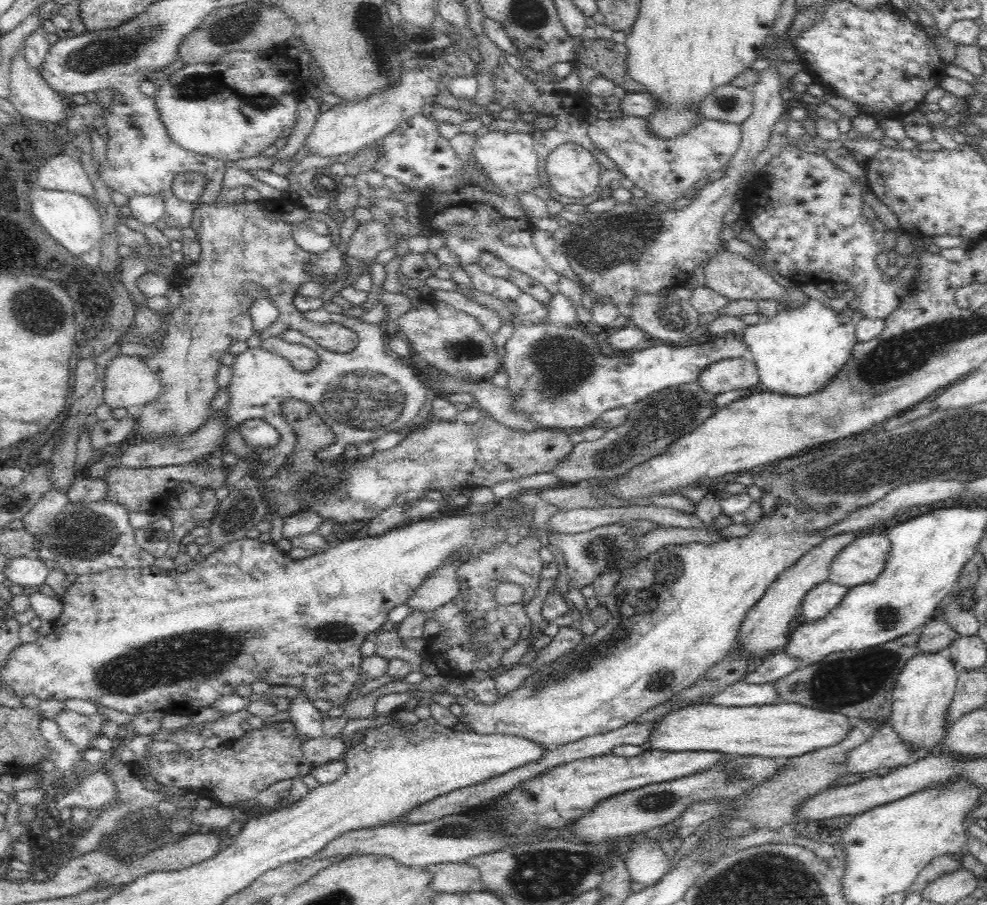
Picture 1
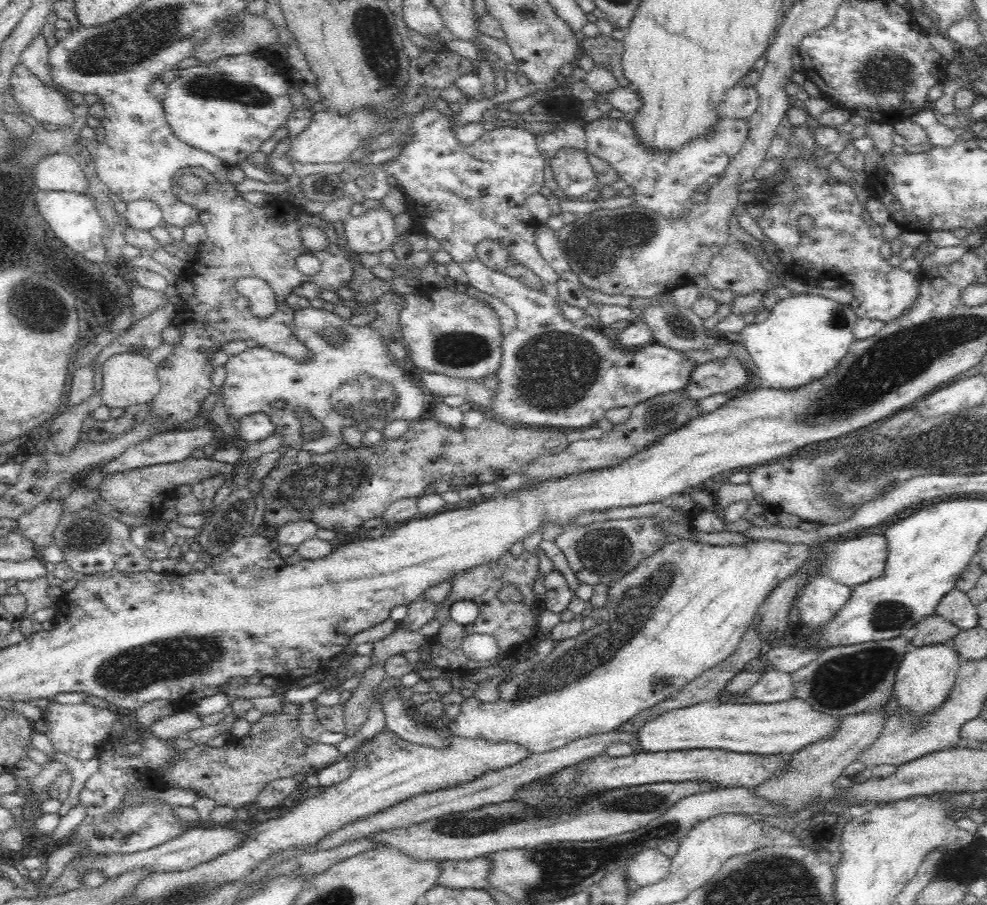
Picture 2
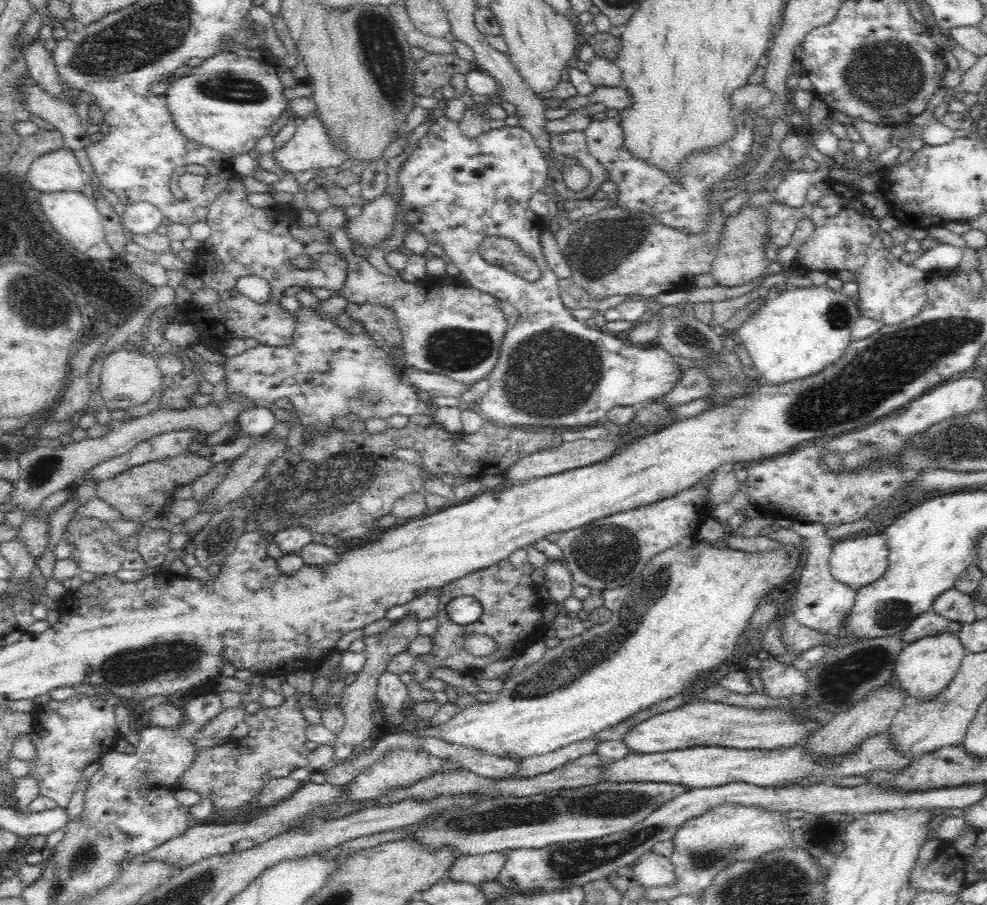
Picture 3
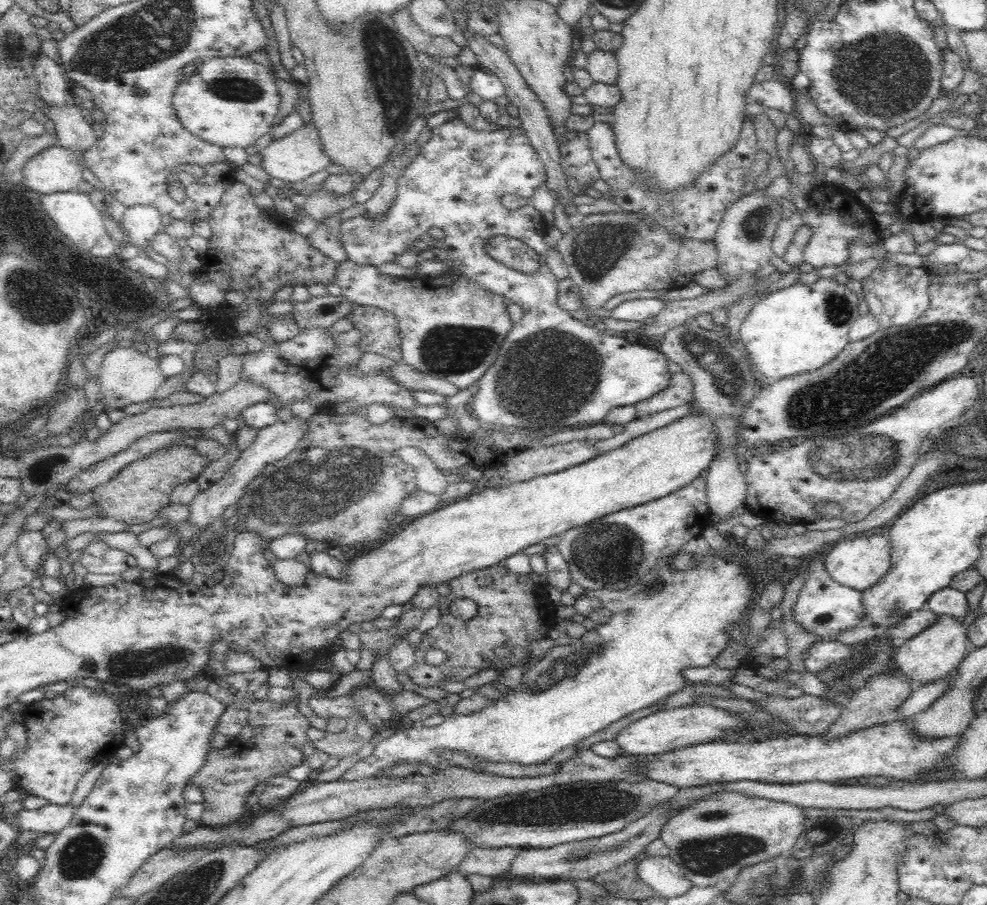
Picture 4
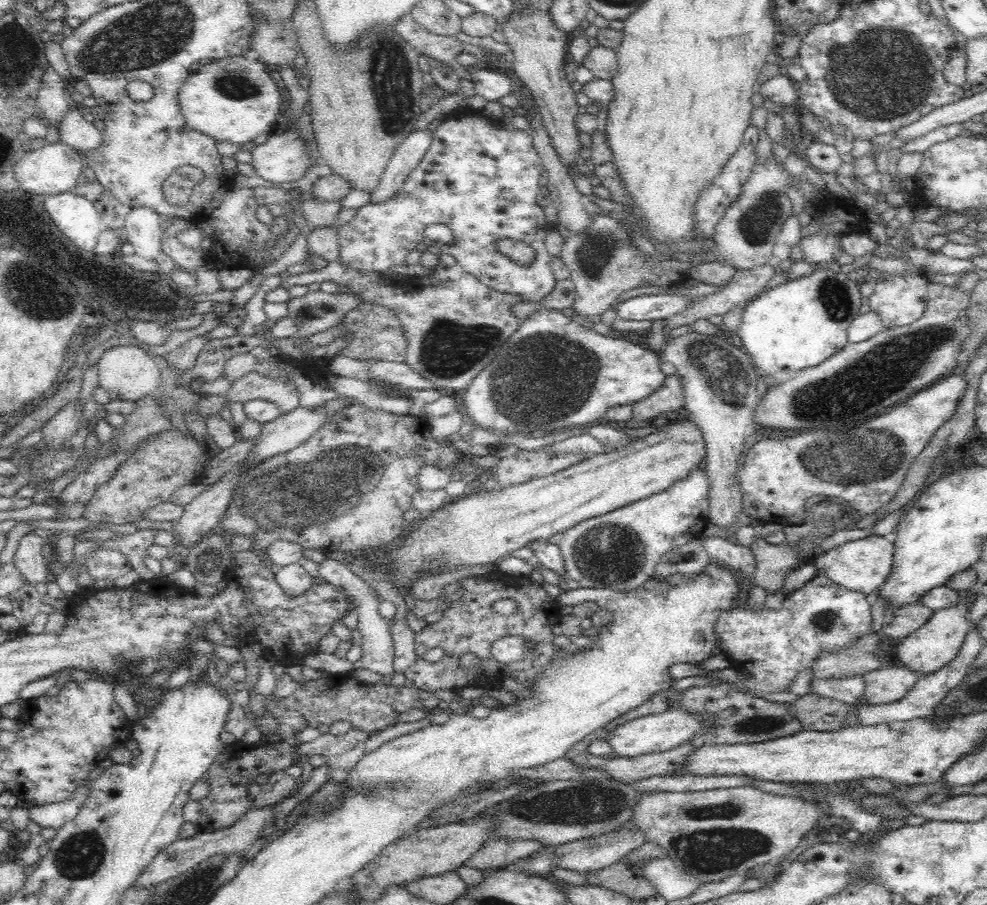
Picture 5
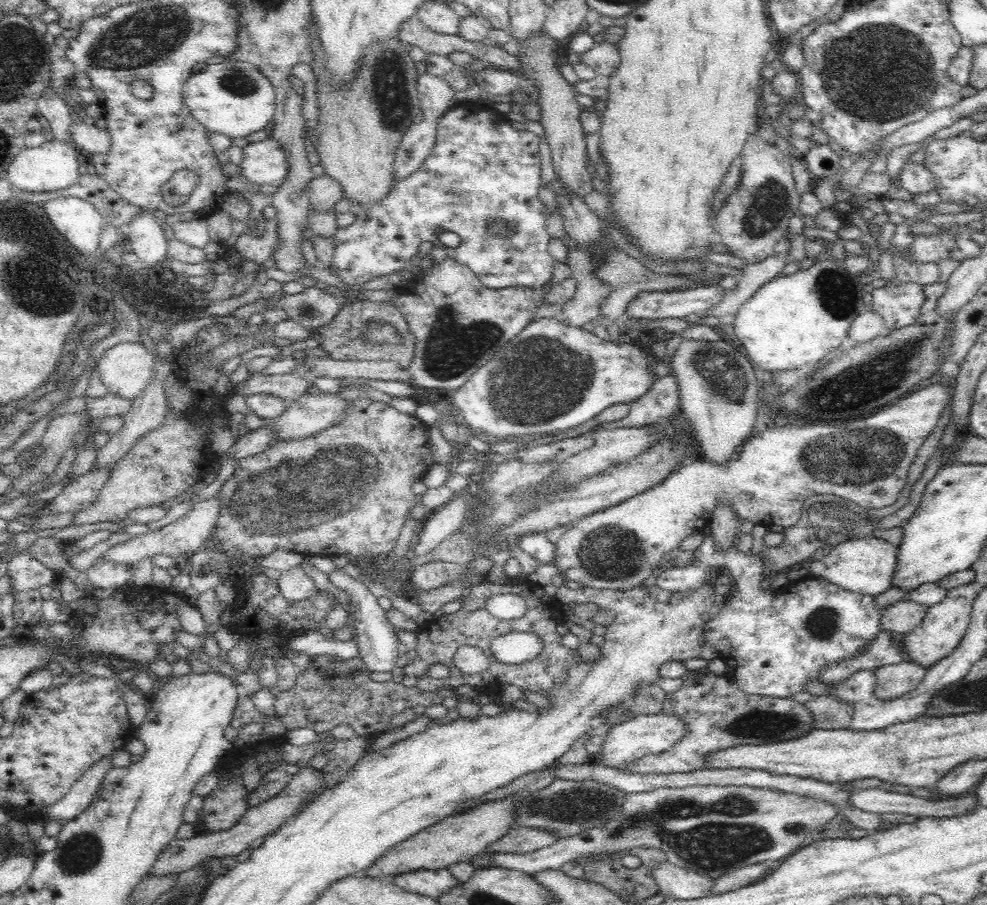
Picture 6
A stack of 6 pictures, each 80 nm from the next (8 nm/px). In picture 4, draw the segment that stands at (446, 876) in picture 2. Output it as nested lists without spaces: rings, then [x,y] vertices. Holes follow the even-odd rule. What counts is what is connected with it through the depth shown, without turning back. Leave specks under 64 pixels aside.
[[[476,846],[470,849],[467,857],[459,864],[456,871],[462,876],[480,874],[482,876],[498,877],[508,872],[512,861],[522,852],[525,846],[504,846],[490,848],[489,846]]]

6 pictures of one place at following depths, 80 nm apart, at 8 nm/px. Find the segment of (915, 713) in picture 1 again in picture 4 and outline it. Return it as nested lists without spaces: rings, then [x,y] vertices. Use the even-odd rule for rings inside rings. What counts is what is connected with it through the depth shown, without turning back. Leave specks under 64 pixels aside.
[[[938,614],[936,622],[924,628],[922,632],[913,638],[906,640],[903,646],[896,648],[894,660],[896,660],[896,670],[907,676],[912,682],[926,684],[938,678],[944,678],[965,658],[968,650],[968,620],[956,618],[949,614]]]

